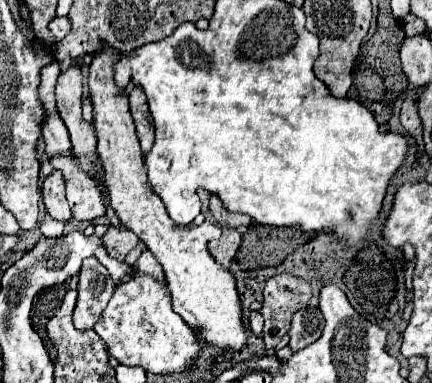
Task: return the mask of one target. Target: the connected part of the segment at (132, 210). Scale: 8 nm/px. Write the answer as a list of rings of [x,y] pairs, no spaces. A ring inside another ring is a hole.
[[[102,43],[90,65],[90,101],[94,107],[94,129],[98,137],[98,159],[104,167],[104,183],[120,223],[134,231],[140,241],[152,251],[156,261],[166,273],[166,283],[172,295],[172,309],[212,347],[220,351],[240,351],[246,345],[248,333],[242,317],[242,305],[236,291],[236,277],[220,267],[208,253],[206,243],[222,235],[222,227],[204,221],[198,227],[176,225],[158,195],[146,183],[146,169],[142,163],[142,149],[138,143],[134,119],[130,115],[130,103],[126,89],[114,83],[114,67],[120,59],[120,51]]]

